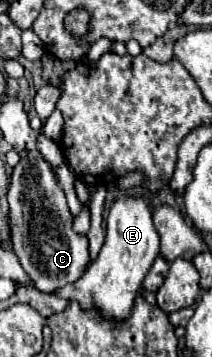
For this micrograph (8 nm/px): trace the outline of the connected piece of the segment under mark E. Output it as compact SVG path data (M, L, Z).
M121 196L113 202L107 216L107 236L97 260L85 270L85 274L63 288L57 288L57 296L73 298L81 306L97 306L105 316L127 318L135 296L141 290L145 274L153 260L159 256L159 234L153 226L153 208L145 196Z

